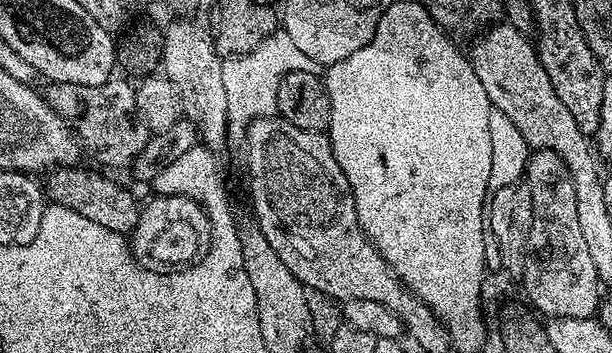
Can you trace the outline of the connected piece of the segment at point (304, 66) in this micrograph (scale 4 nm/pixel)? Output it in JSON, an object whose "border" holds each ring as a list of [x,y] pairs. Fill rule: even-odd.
{"border":[[[276,29],[256,49],[243,55],[232,55],[222,60],[224,73],[224,93],[230,95],[230,126],[228,135],[231,140],[241,140],[246,134],[246,128],[254,119],[274,117],[278,115],[276,105],[276,89],[280,89],[280,81],[288,73],[319,74],[320,65],[307,57],[297,45],[292,42],[292,37],[284,29]]]}

